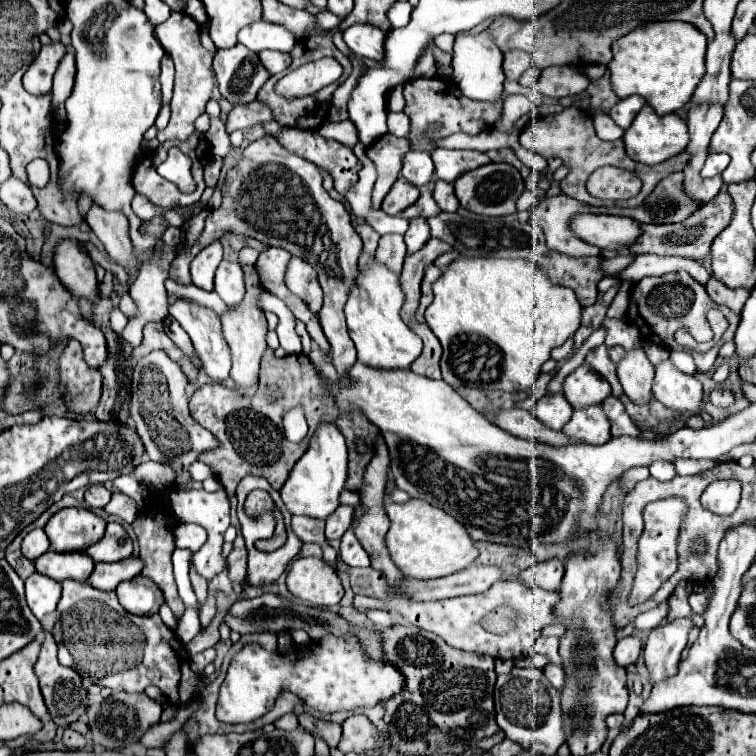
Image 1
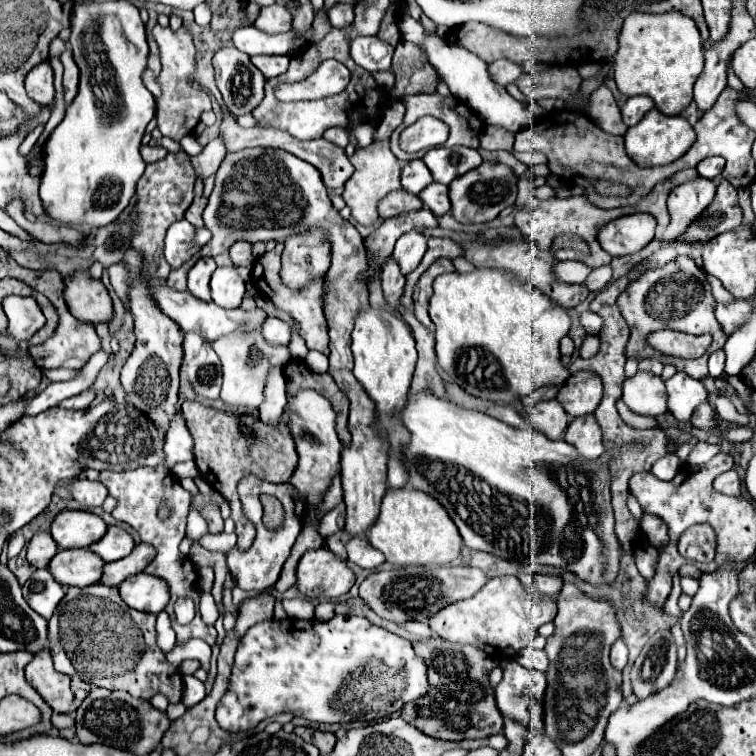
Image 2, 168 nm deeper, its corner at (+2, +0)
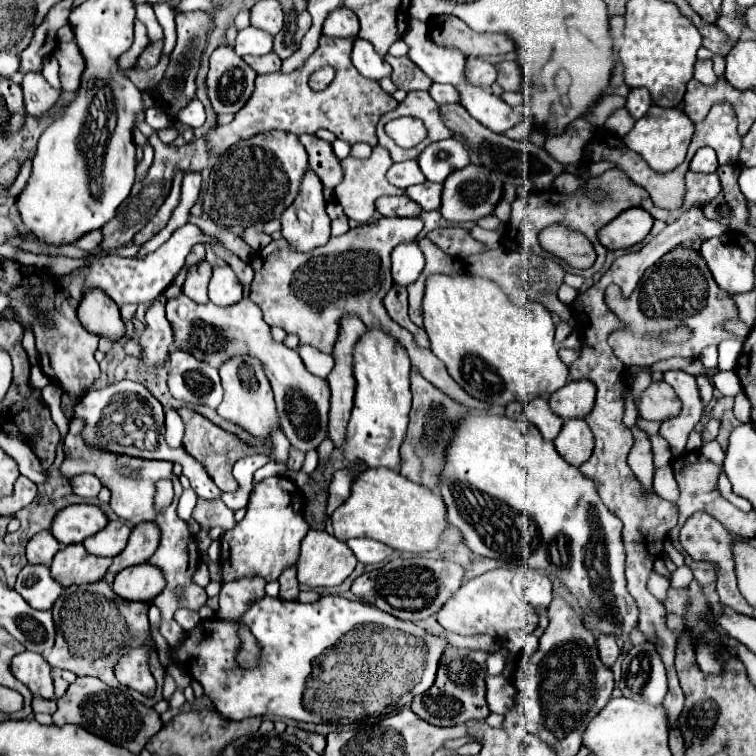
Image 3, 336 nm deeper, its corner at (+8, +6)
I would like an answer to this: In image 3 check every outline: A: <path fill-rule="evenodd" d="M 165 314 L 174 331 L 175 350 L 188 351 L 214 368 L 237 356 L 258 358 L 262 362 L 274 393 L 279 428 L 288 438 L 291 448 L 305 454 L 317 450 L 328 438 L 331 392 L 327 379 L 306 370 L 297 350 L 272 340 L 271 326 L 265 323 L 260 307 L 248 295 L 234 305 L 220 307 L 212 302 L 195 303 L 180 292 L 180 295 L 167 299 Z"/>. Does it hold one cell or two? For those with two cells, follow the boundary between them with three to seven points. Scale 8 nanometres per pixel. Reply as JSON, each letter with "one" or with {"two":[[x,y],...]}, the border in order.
{"A":"one"}

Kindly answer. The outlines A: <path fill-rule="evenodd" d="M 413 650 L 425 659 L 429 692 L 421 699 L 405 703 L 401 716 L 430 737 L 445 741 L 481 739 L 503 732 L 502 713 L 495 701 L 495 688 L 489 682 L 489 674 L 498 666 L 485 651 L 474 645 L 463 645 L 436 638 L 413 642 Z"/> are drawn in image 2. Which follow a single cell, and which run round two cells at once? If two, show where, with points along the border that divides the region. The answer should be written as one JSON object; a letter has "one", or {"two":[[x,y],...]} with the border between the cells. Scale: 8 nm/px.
{"A":"one"}

